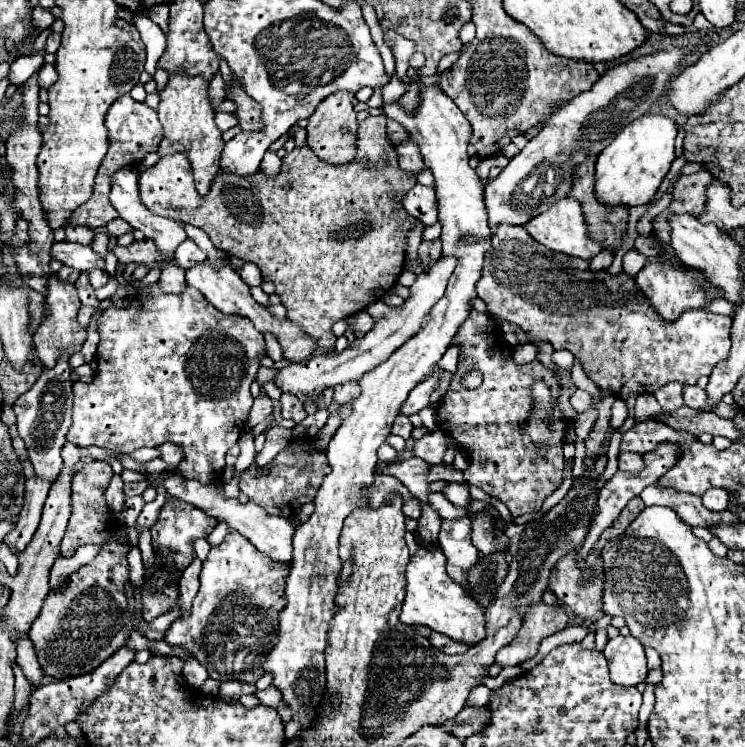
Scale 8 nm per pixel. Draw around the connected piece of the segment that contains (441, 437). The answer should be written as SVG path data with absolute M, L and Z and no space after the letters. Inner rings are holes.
M434 430L414 444L414 456L436 466L436 464L442 464L446 448L448 448L446 434L442 434L442 430Z

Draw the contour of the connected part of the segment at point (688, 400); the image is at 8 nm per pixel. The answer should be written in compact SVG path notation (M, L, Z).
M696 384L694 386L684 386L684 404L690 406L690 408L696 408L696 410L706 408L706 404L708 404L706 390L702 390Z

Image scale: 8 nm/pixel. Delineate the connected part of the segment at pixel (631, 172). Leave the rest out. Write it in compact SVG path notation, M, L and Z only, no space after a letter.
M644 114L642 118L626 126L622 134L616 136L596 160L594 188L598 188L598 196L602 196L606 204L648 204L676 158L674 138L676 124L664 114Z

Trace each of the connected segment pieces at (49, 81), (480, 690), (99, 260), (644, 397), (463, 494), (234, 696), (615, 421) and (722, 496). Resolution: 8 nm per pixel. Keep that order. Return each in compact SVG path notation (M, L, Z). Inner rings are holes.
M44 64L44 66L40 68L38 84L40 84L42 88L50 88L56 80L58 80L58 72L56 72L56 68L54 68L52 64Z
M480 684L480 686L474 686L470 690L468 700L470 700L470 706L488 706L490 704L490 696L492 696L492 690L486 688L484 684Z
M54 242L52 246L52 258L60 260L62 264L76 268L76 270L90 270L100 268L106 272L106 260L104 256L96 254L90 246L72 244L72 242Z
M640 394L636 399L634 407L635 422L654 419L656 414L664 414L664 409L658 404L653 394Z
M450 482L442 492L446 494L446 498L448 498L454 506L468 506L468 502L470 502L470 492L468 492L468 488L462 486L462 484Z
M222 682L220 684L220 698L226 702L238 700L242 694L254 694L256 686L246 682Z
M616 398L614 406L612 406L612 426L614 426L614 430L616 430L616 428L620 428L620 426L624 424L626 416L628 416L626 402L624 402L624 400L620 400L620 398Z
M712 488L702 496L702 502L710 510L722 510L722 508L728 508L728 494L726 494L726 490Z

